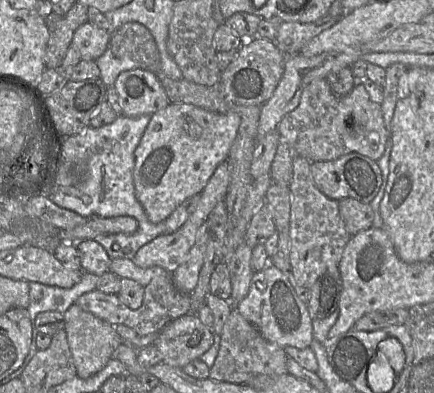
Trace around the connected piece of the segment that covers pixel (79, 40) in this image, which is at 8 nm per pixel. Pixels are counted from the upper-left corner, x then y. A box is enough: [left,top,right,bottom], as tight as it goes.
[71,22,112,61]

